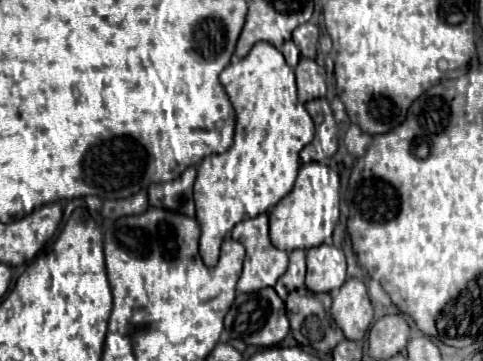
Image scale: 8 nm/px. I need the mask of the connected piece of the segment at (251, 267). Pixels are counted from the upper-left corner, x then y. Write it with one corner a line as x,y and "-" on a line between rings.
258,215
254,219
246,219
246,221
238,223
232,229
232,239
240,241
244,245
244,249
246,249
244,271
242,271
238,287
236,287
240,293
252,293
252,291
260,291
264,287
274,287
276,281
286,273
286,269
288,269
288,253
276,249
270,243
270,237
268,237
268,215

